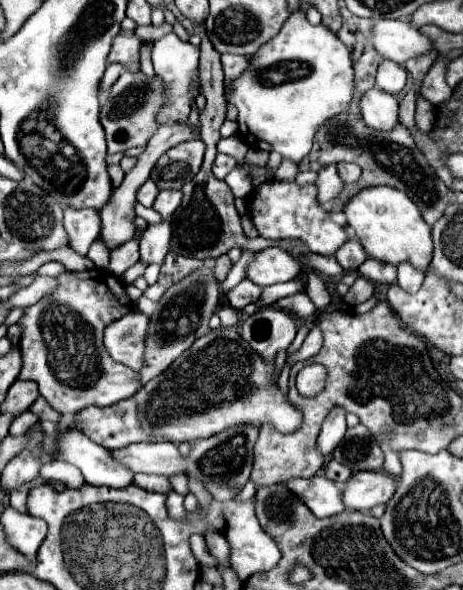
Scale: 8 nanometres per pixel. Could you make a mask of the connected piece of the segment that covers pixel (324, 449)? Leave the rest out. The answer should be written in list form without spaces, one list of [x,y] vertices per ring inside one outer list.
[[[333,409],[327,417],[327,421],[321,427],[321,433],[317,437],[317,451],[323,457],[329,457],[333,449],[339,445],[339,441],[345,435],[345,411],[343,409]]]

